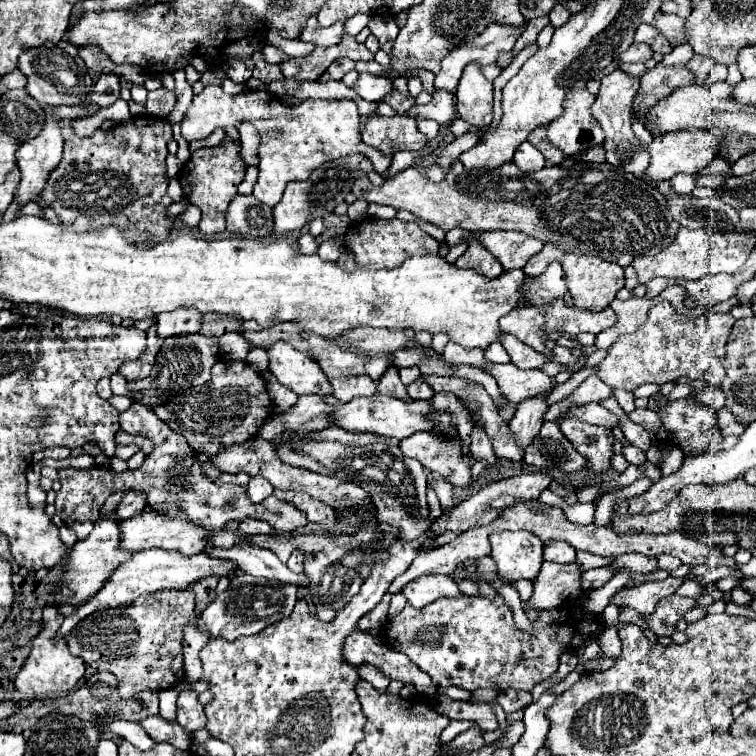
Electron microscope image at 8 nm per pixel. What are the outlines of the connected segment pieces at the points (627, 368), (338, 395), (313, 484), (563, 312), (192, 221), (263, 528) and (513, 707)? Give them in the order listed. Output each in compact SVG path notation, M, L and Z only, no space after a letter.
M658 302L646 322L632 334L622 334L610 348L608 356L596 364L596 376L610 388L634 392L642 384L666 384L680 378L702 380L720 388L724 380L724 346L728 342L734 318L730 312L708 312L696 318L676 312L670 302Z
M340 376L330 378L332 384L332 396L340 402L350 402L358 396L370 396L376 392L376 382L372 382L368 376Z
M250 438L244 444L236 444L232 448L226 448L220 454L216 454L214 458L210 458L210 460L216 464L216 468L220 472L230 472L230 474L246 472L248 476L264 476L274 488L280 488L280 490L302 490L302 492L308 492L310 496L314 496L314 498L318 498L324 504L334 506L334 508L360 504L364 498L368 498L368 494L360 486L356 486L354 482L340 484L334 478L310 472L306 468L294 468L294 466L288 466L286 462L280 462L280 458L278 458L276 450L272 448L272 444L266 442L266 440L260 440L260 438Z
M554 300L552 304L544 304L544 306L522 306L512 310L510 314L500 318L500 328L504 332L514 334L518 340L522 340L524 344L528 344L530 348L534 348L536 352L544 352L546 350L546 340L550 338L550 334L570 334L576 336L580 332L592 332L592 334L600 334L602 330L610 328L616 322L616 314L612 308L606 308L604 312L596 312L592 314L590 310L580 310L580 308L568 308L564 304L564 300Z
M186 204L186 210L180 214L180 220L182 220L186 226L196 228L198 222L200 222L200 210L198 210L196 206L192 206L192 204Z
M246 518L244 522L240 522L238 530L242 534L272 534L272 526L268 526L268 522L260 522L256 518Z
M508 690L508 692L500 692L496 702L504 708L506 714L512 714L531 704L532 694L530 692L520 692L520 690Z

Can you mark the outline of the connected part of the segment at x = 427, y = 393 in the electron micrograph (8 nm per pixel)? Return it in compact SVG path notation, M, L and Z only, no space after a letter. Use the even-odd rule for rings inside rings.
M418 378L418 380L414 380L414 382L408 386L408 394L410 394L410 398L414 398L414 400L430 400L432 394L434 394L434 390L432 390L432 386L430 386L424 378Z

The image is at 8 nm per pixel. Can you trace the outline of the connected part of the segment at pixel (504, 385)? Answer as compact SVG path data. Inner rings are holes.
M490 364L486 372L496 378L500 392L510 402L522 402L538 394L552 392L558 386L558 382L540 368L520 370L514 364Z

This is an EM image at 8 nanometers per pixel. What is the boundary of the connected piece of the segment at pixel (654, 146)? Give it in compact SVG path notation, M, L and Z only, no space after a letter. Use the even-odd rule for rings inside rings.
M680 130L680 132L668 132L664 136L658 136L654 138L652 144L646 146L650 154L650 166L642 178L648 182L660 182L660 180L670 180L678 172L686 172L694 176L718 154L720 142L722 140L712 132L706 132L706 142L704 142L704 130Z

